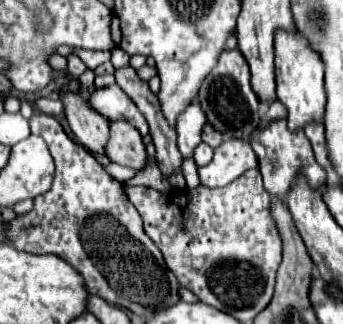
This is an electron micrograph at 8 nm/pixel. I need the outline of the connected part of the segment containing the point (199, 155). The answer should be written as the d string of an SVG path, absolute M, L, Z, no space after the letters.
M201 142L201 144L195 148L193 160L197 162L197 166L203 166L203 164L207 164L211 158L213 158L213 150L211 150L205 142Z

